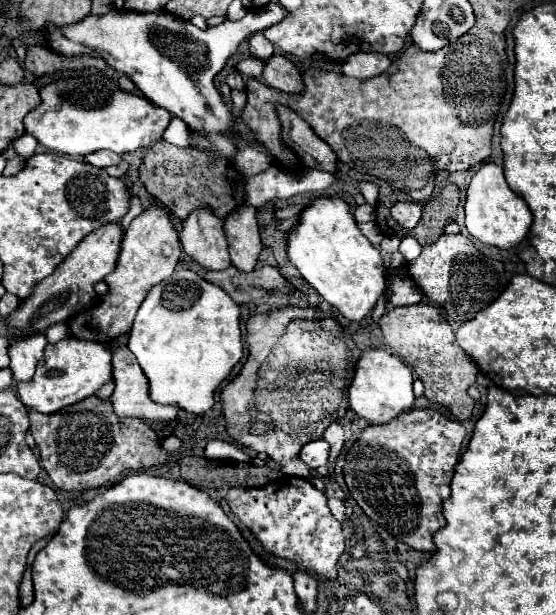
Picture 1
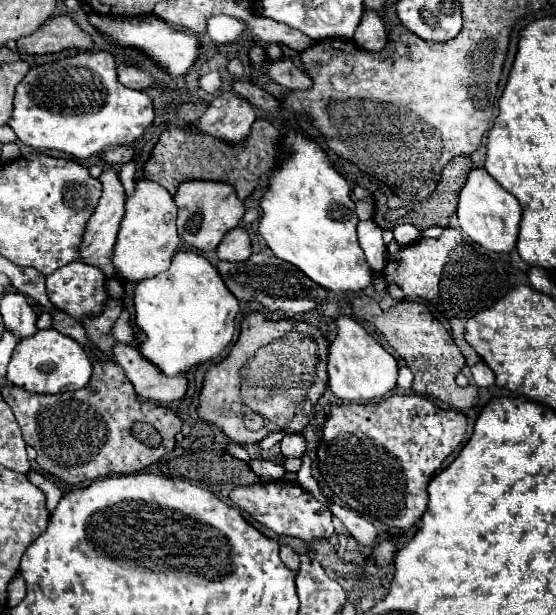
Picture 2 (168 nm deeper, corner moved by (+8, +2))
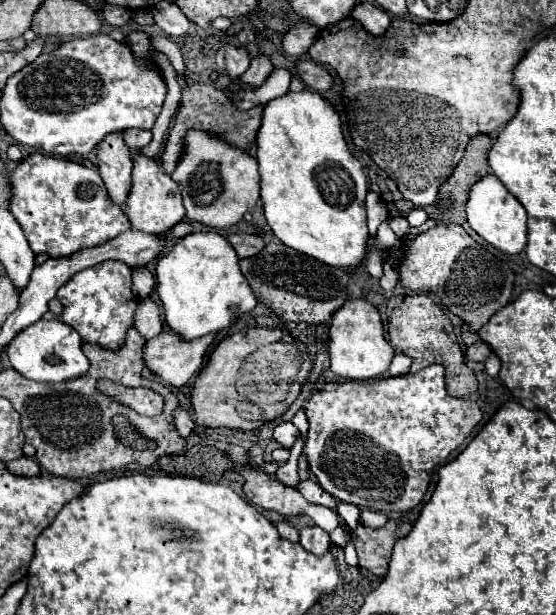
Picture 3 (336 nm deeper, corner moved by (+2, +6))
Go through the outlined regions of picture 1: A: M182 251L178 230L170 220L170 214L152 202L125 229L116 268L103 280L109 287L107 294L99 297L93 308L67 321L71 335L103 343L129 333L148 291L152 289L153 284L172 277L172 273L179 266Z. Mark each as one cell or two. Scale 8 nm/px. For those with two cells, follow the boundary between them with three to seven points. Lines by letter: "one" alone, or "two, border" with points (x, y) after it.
A: one

